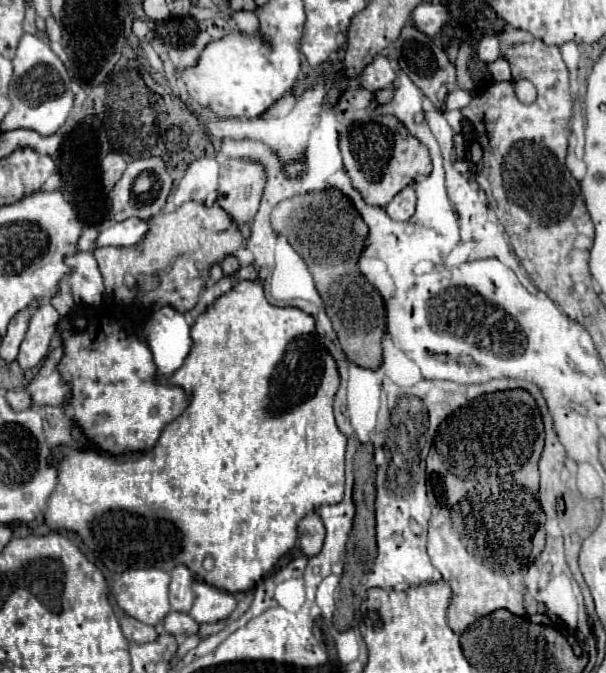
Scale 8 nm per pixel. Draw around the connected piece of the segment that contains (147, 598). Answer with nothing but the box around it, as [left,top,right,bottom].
[112,568,170,626]

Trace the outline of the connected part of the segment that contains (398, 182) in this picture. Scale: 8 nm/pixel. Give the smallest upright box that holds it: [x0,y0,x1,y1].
[340,120,432,206]

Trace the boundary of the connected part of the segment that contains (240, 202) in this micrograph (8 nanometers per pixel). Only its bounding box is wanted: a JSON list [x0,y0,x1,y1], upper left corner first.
[216,160,262,230]

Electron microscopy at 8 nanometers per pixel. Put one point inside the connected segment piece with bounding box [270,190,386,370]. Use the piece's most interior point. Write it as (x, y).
(323, 227)

